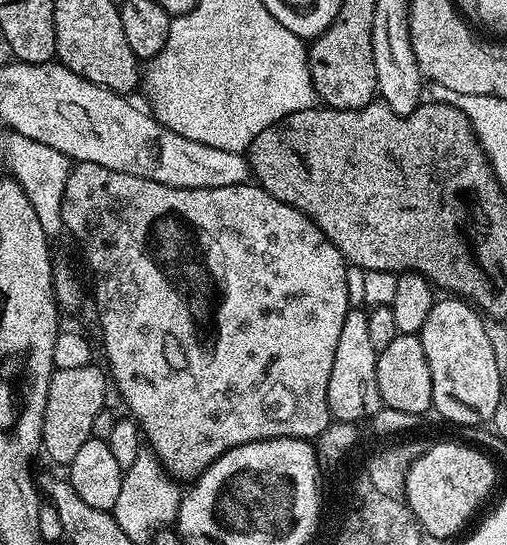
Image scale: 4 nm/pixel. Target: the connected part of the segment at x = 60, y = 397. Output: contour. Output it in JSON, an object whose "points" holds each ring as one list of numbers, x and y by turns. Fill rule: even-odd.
{"points":[[93,362,80,365,76,369,55,370,54,376,48,385,48,401,44,405,44,425,42,426,42,451,54,463,69,465,72,457,84,446,84,441,88,441,92,436,92,421,96,421,96,413,100,413,107,406,106,403,106,383,108,387,108,375,101,366,95,367]]}

